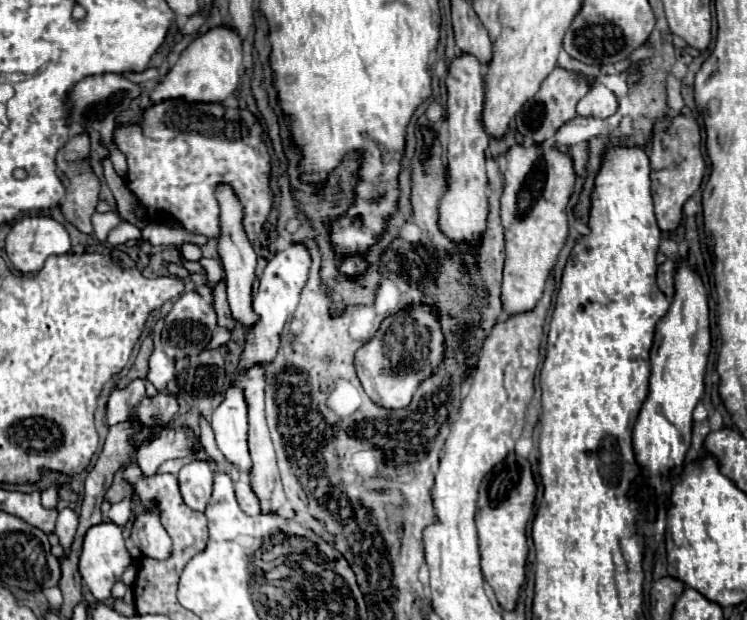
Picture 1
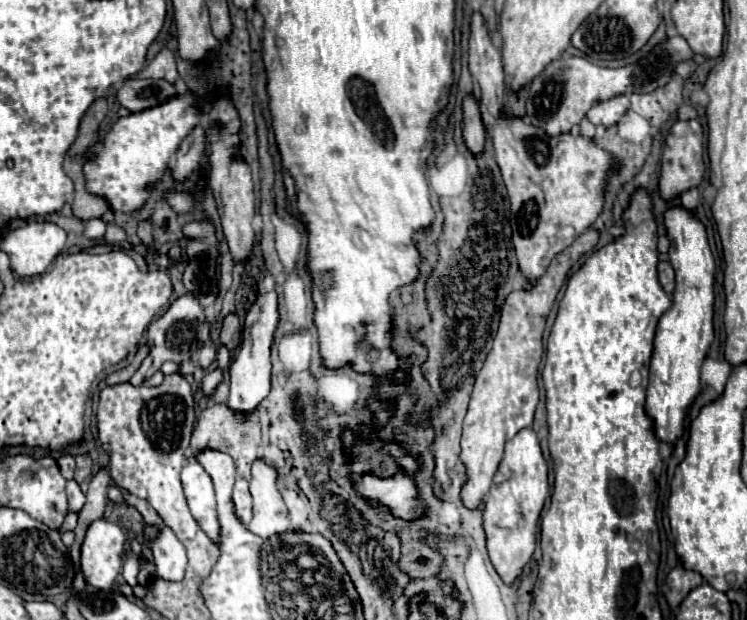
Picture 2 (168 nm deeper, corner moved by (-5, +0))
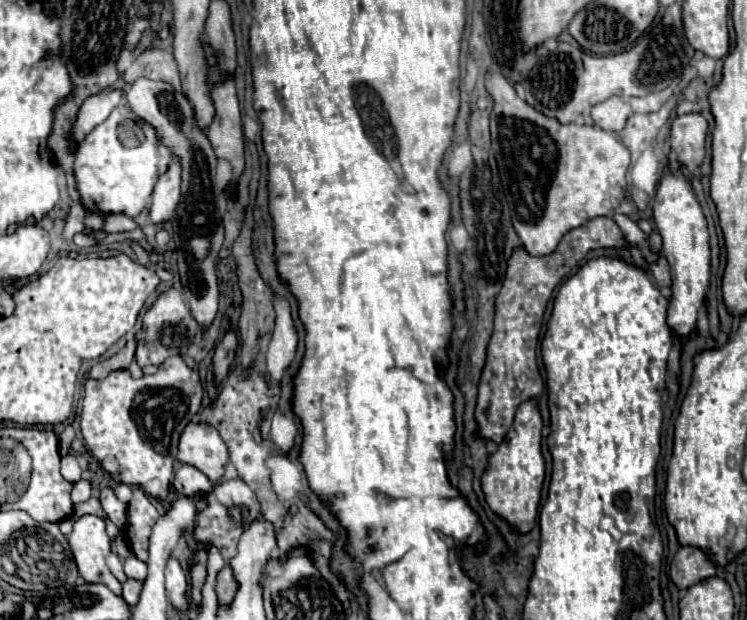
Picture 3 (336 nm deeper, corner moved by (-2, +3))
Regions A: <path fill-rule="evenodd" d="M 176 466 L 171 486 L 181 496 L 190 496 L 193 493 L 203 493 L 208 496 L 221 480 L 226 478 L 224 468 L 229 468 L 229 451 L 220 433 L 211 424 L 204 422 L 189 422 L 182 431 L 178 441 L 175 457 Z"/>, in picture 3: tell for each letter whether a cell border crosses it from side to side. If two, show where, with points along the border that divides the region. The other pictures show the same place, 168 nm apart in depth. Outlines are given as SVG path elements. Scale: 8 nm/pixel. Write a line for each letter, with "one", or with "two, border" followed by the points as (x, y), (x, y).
A: two, border (178, 464), (188, 463), (197, 467), (214, 485)

